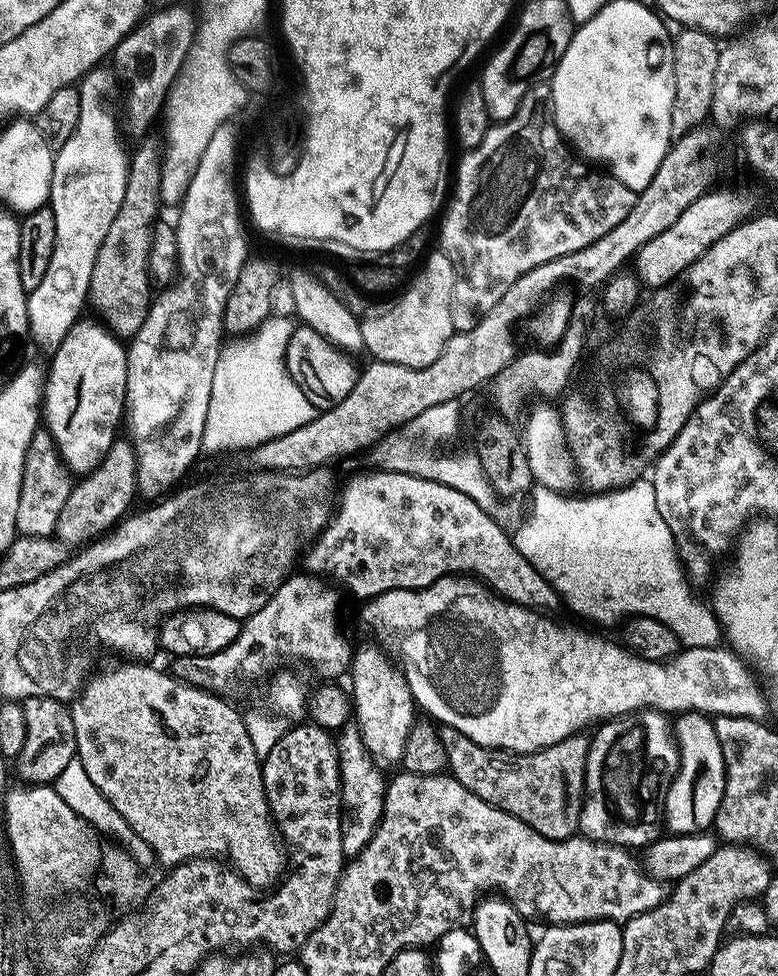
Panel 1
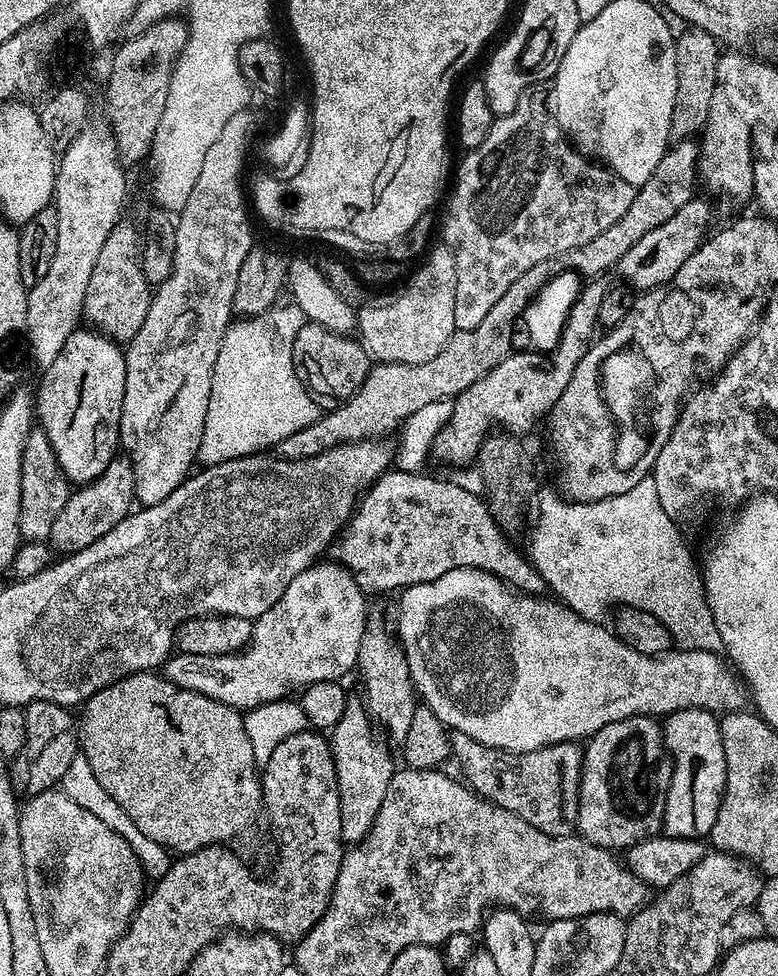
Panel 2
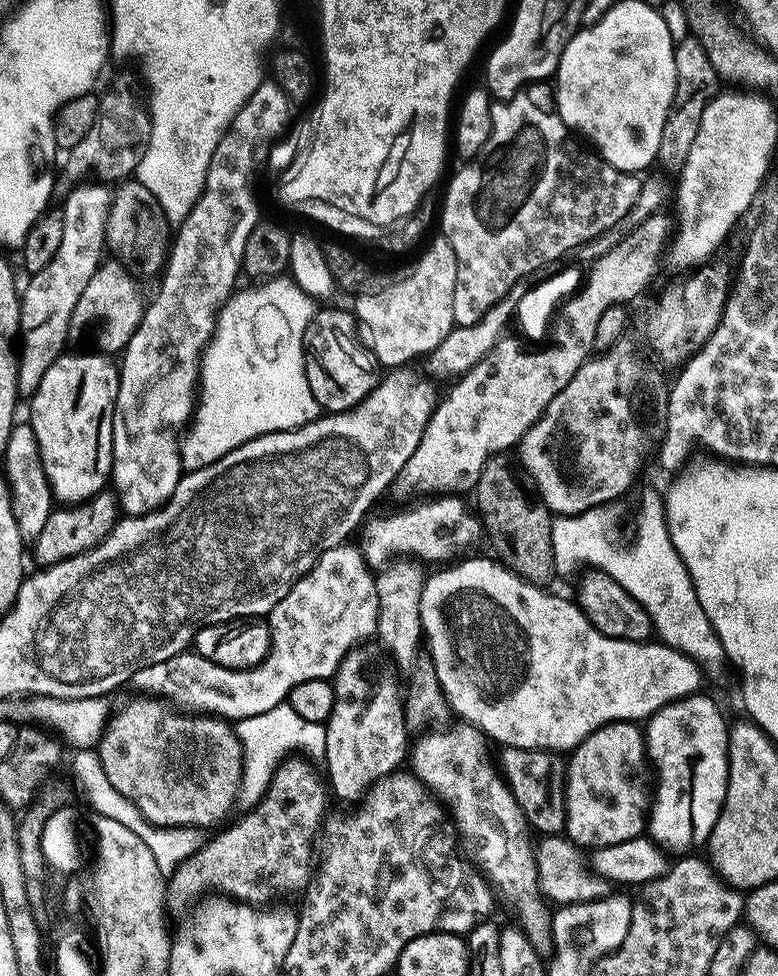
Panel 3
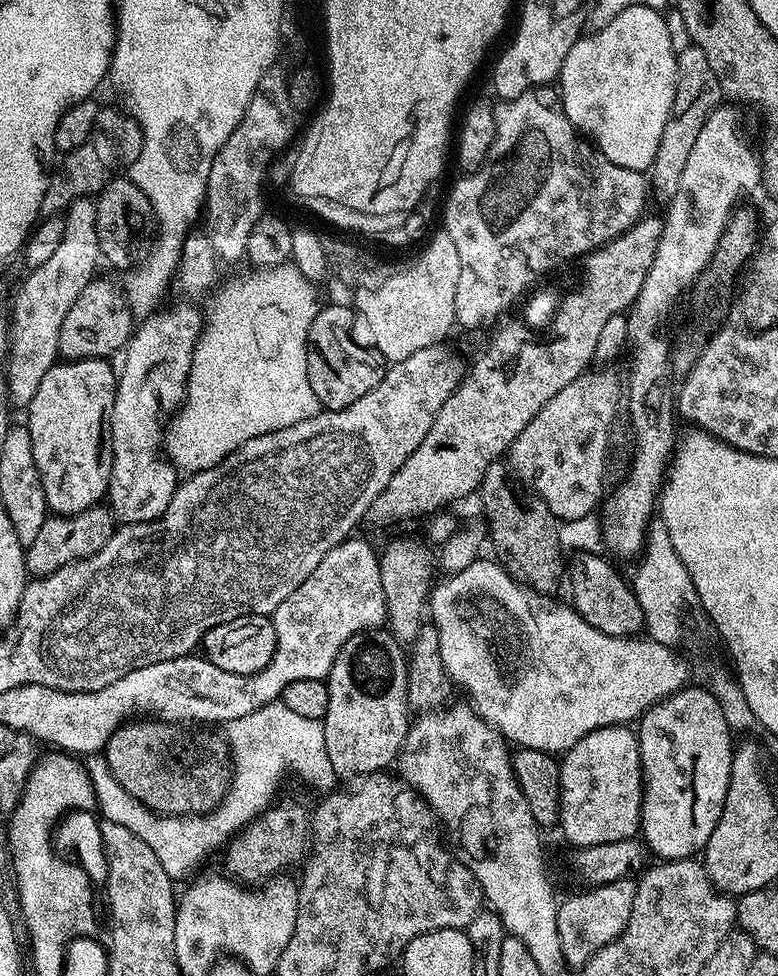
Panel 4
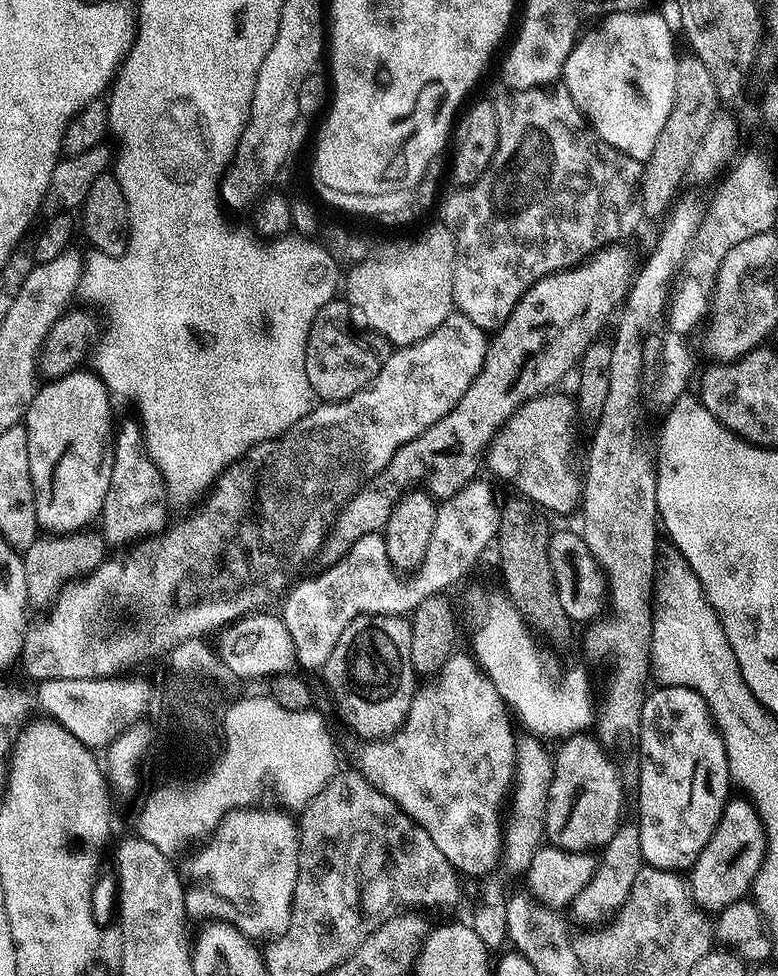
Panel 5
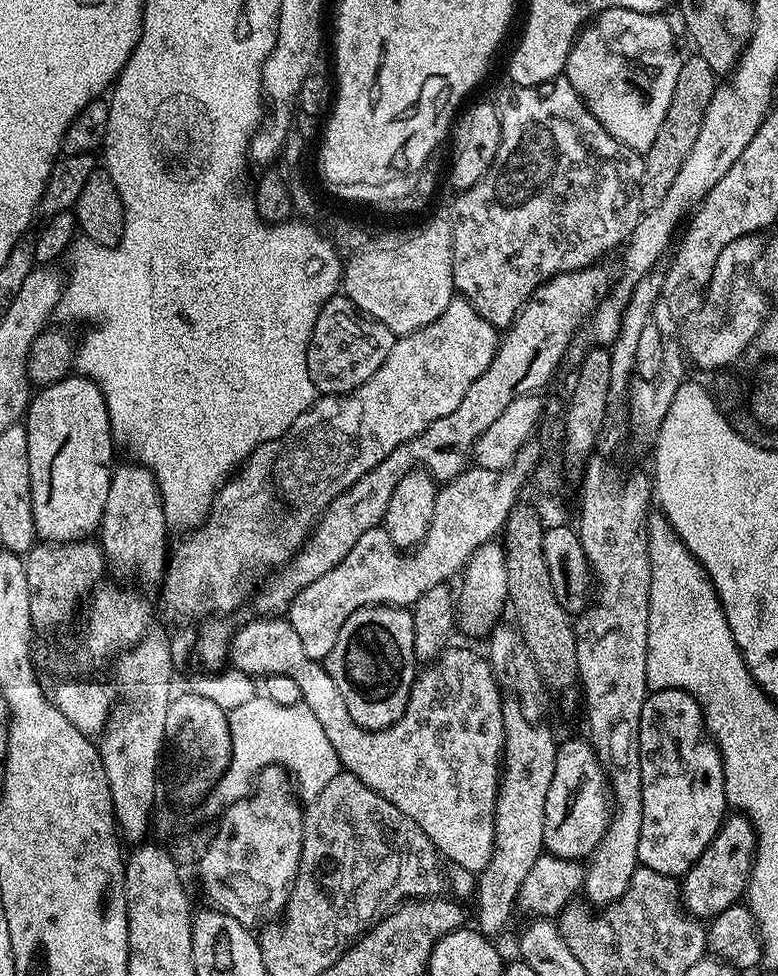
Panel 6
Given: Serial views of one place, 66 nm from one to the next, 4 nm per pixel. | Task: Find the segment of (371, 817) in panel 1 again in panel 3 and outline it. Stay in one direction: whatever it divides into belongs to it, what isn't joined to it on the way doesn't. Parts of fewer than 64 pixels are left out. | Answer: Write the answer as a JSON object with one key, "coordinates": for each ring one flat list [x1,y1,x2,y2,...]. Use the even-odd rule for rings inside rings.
{"coordinates":[[357,646,348,651,331,681,334,704,333,712,329,714,324,724,326,750,322,757,331,795,335,799,337,796,340,800,357,800,357,802,363,801,371,791,373,784,379,782,383,776,397,771,403,765,400,764,403,760,405,763,410,752,410,737,404,729,404,710,399,697,396,698,396,684,384,673,384,668,380,665,379,658,376,657,377,649,364,647,368,646]]}

